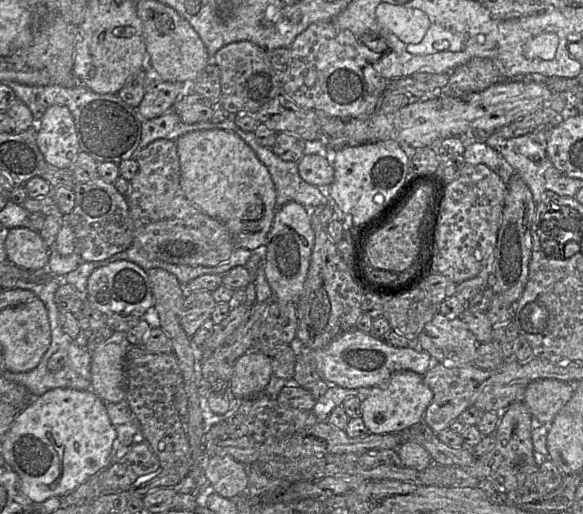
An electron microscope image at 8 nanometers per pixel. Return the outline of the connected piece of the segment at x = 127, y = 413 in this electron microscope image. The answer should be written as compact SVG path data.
M124 399L118 403L105 403L105 405L109 419L117 432L117 437L114 442L118 440L124 446L130 447L137 439L140 438L140 425L134 416L128 401Z

